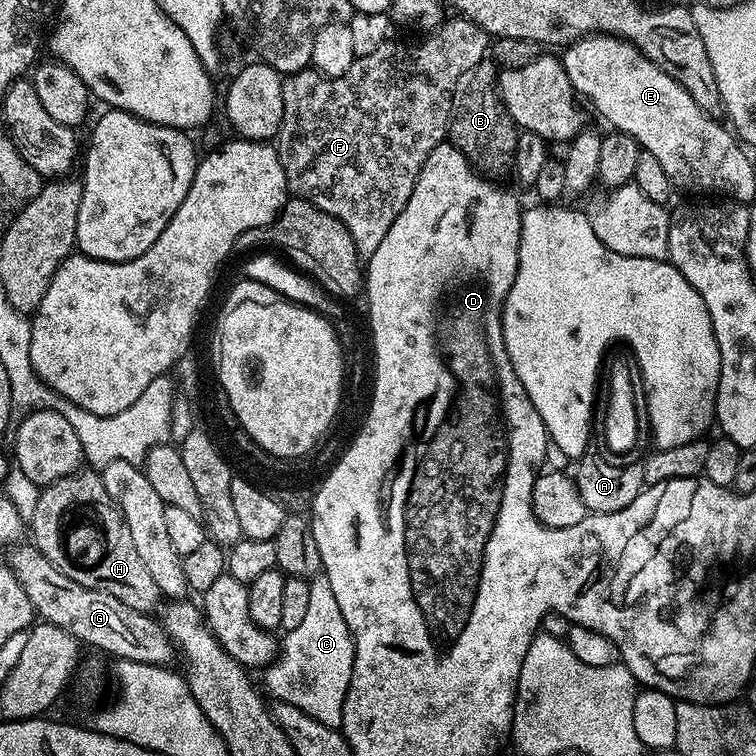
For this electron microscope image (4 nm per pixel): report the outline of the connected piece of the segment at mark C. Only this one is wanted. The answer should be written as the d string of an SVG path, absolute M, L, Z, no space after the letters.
M317 574L310 580L310 603L306 609L303 621L294 630L284 632L282 643L279 645L276 659L263 669L263 687L268 687L267 695L273 701L281 700L290 706L298 706L310 718L318 718L331 728L340 728L342 722L342 706L346 702L346 690L350 686L350 678L354 670L354 654L356 642L352 639L350 630L346 626L346 618L342 618L342 610L338 610L338 602L334 598L334 590L330 590L330 582L324 575Z

